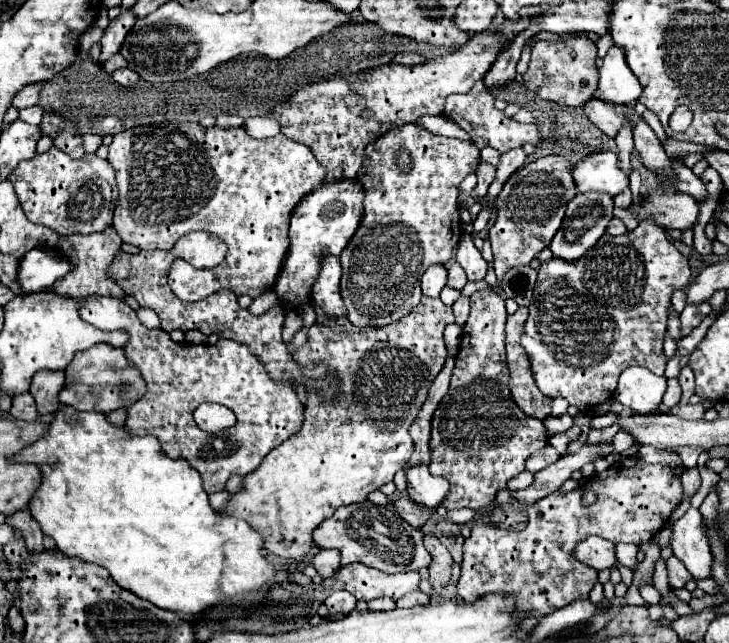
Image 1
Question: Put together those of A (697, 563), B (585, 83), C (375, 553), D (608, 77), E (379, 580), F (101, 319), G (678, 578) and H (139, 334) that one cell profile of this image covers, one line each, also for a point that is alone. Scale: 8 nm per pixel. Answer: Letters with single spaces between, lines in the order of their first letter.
A
B
C
D
E
F H
G

